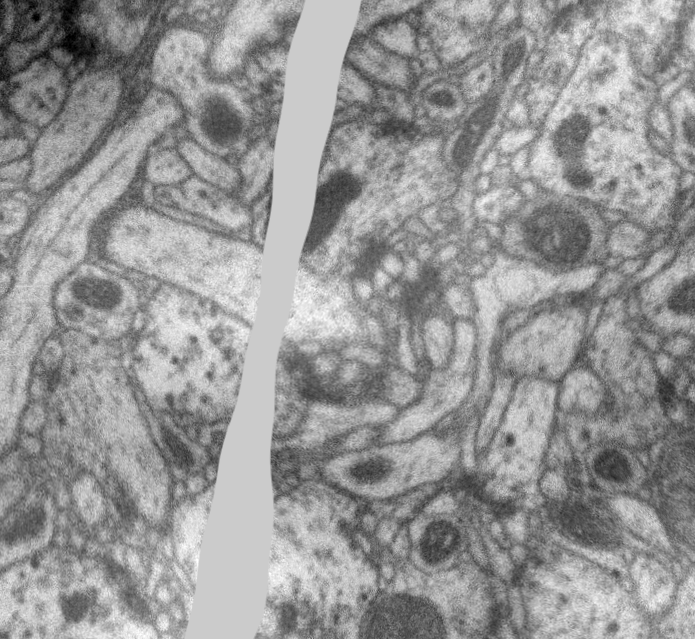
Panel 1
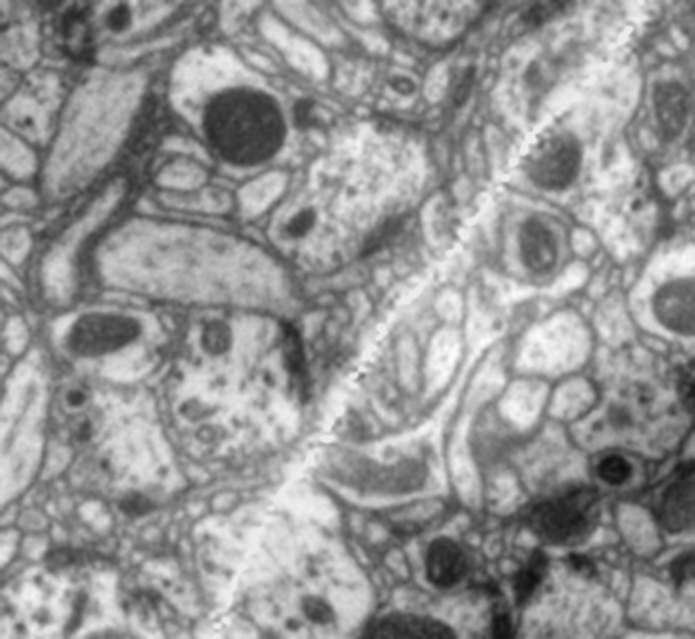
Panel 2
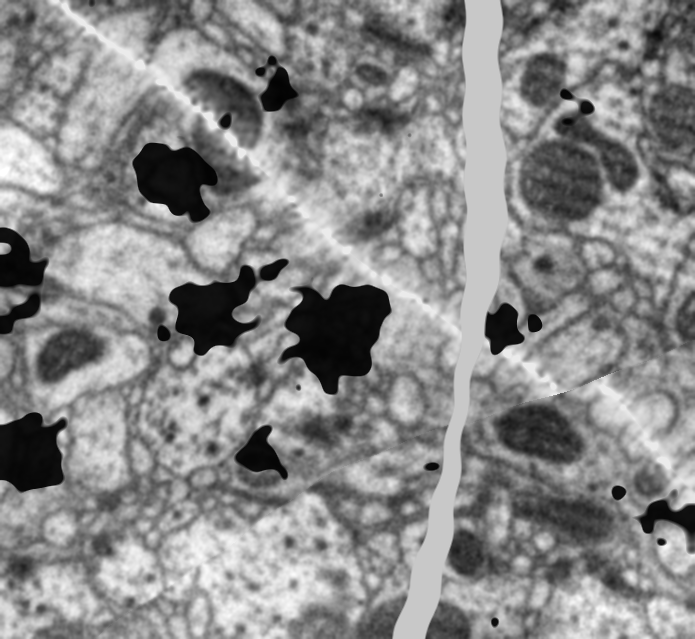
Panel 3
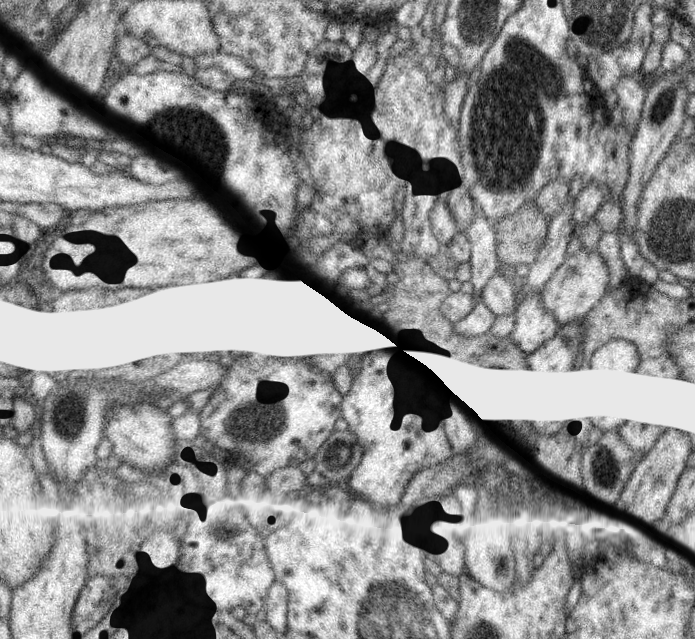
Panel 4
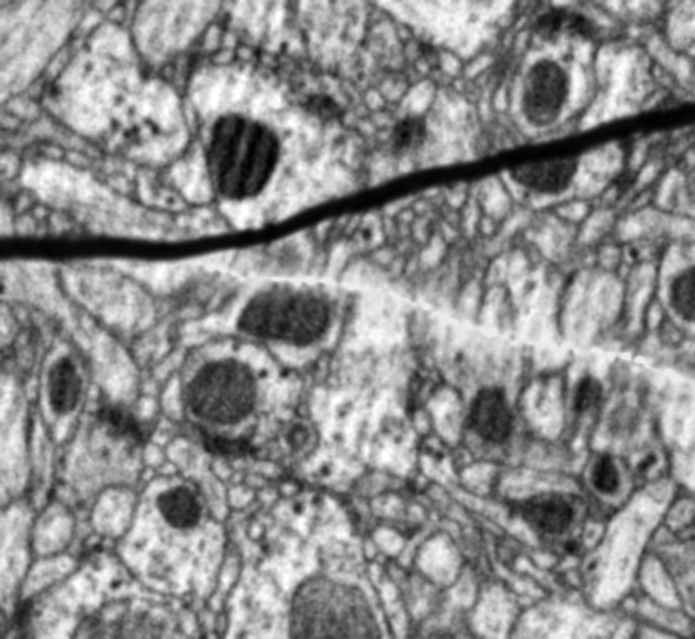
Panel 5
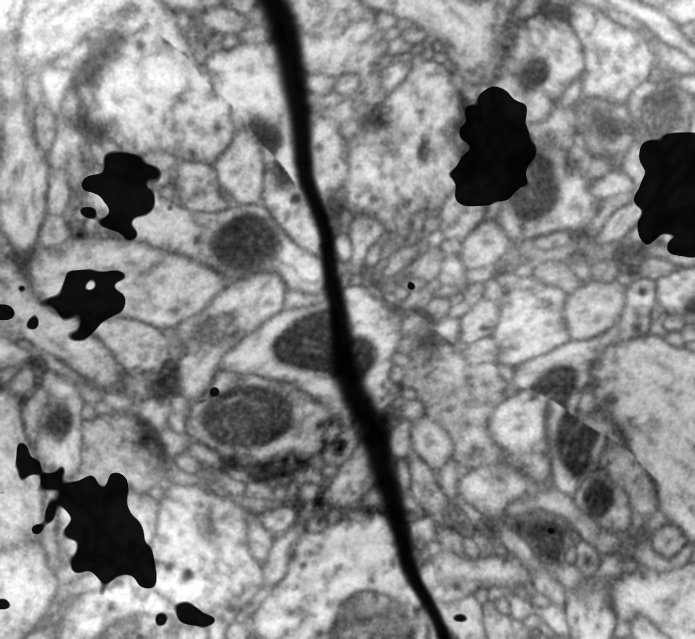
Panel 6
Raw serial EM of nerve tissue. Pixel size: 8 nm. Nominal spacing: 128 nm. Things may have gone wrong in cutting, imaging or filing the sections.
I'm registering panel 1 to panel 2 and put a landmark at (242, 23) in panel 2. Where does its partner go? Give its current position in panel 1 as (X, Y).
(212, 8)

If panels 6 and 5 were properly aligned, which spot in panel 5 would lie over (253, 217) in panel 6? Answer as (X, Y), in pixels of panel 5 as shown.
(209, 214)

